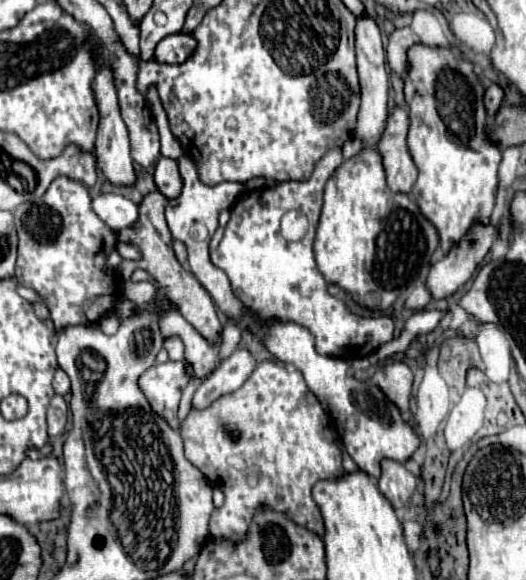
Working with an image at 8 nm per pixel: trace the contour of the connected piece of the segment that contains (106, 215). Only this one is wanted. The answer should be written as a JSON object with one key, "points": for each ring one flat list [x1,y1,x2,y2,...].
{"points":[[98,194,92,200,92,206,100,220,104,220,112,230,122,230,138,218,138,206,120,194]]}

